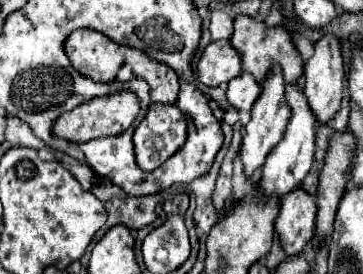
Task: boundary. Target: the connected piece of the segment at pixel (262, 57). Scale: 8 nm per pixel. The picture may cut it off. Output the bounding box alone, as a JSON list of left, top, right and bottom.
[229,16,303,82]

